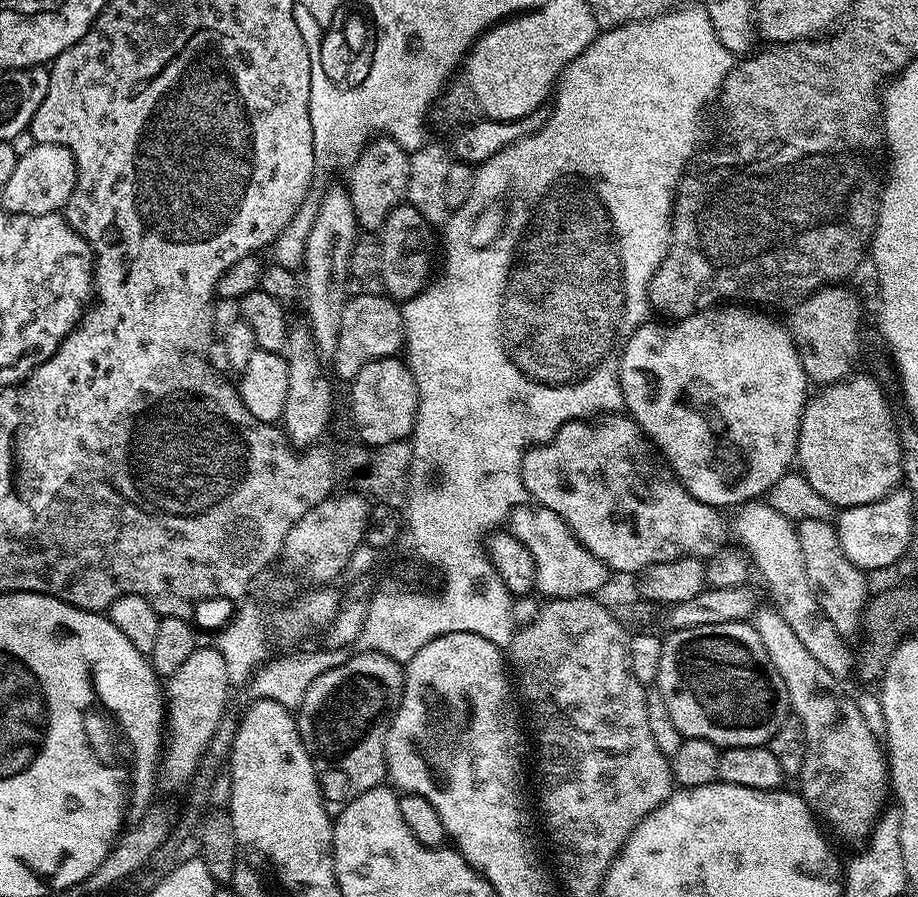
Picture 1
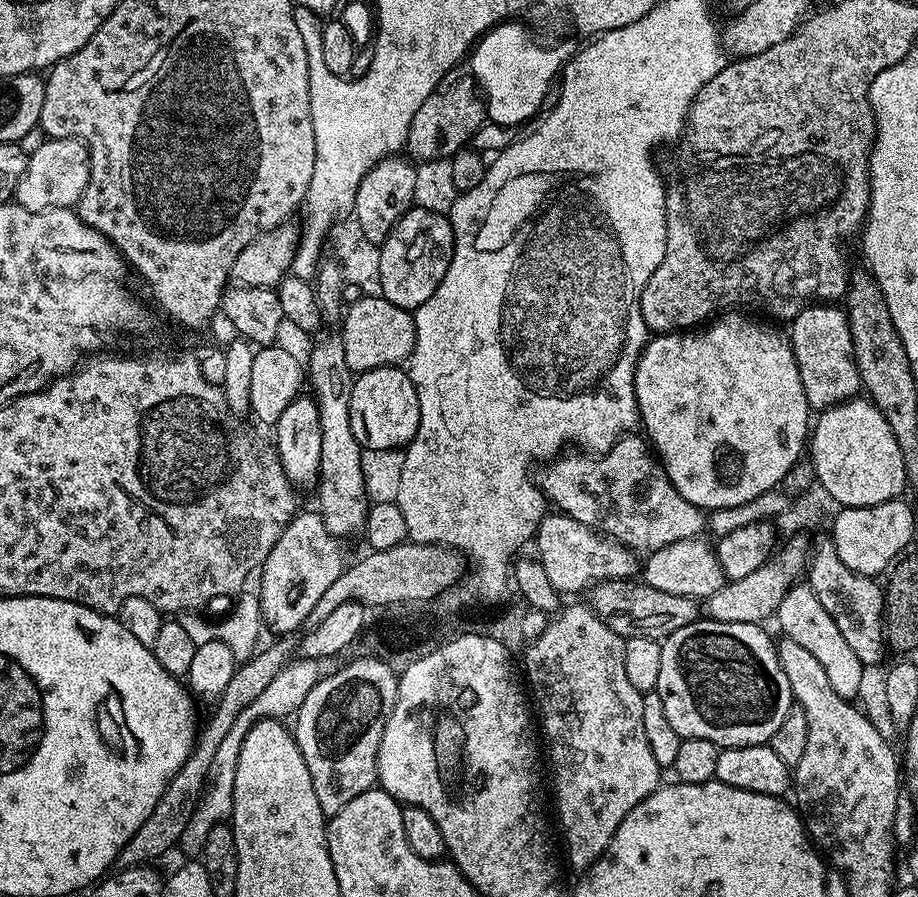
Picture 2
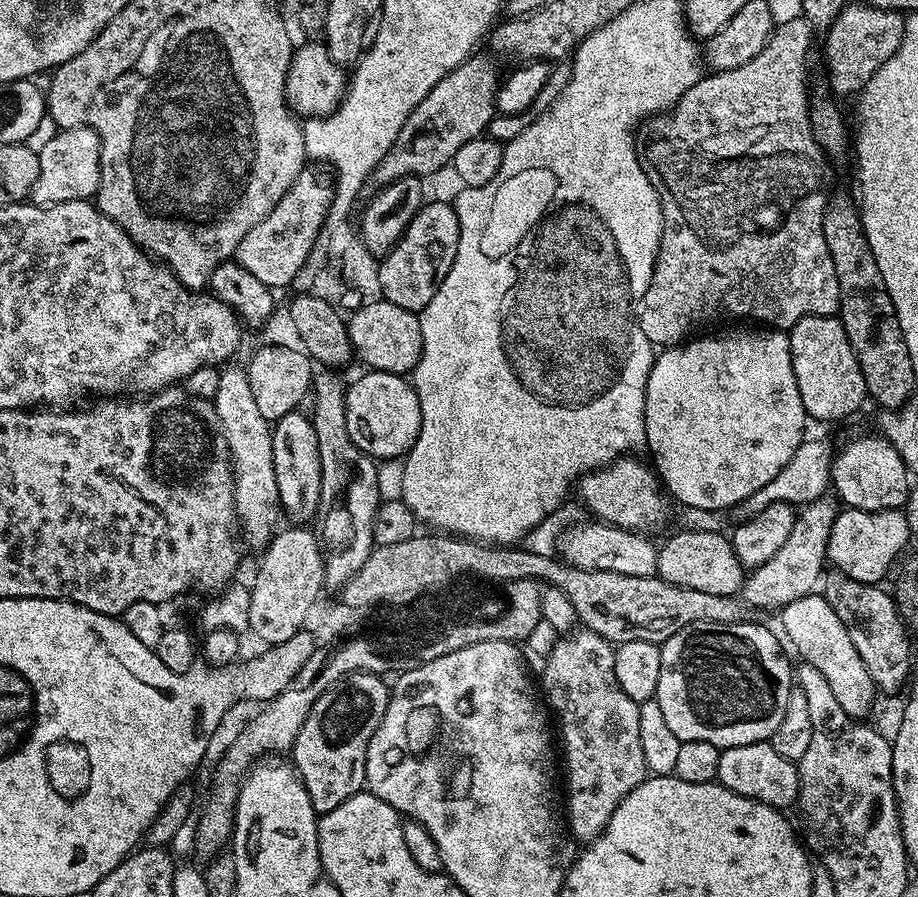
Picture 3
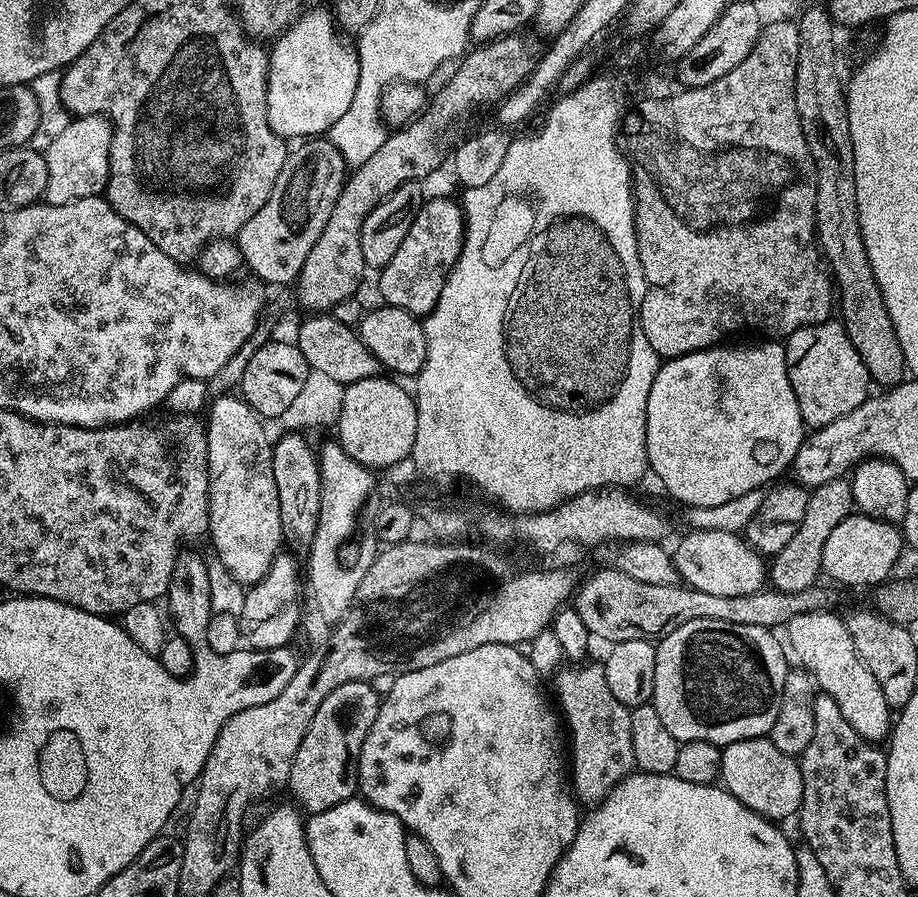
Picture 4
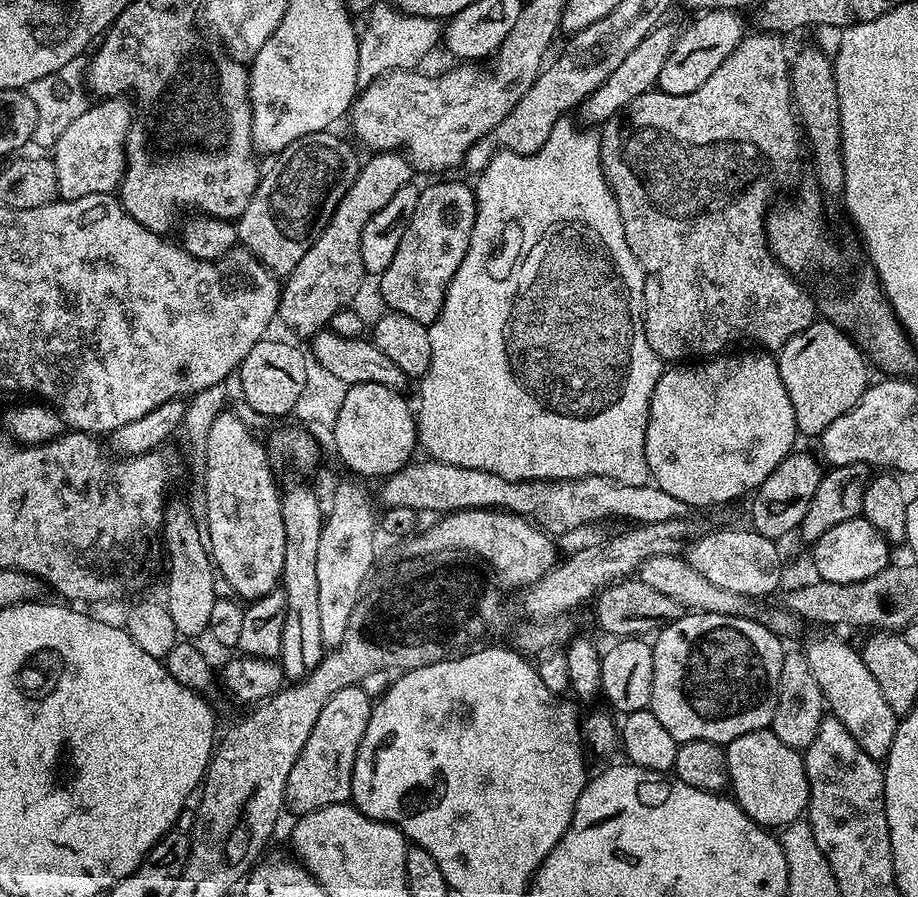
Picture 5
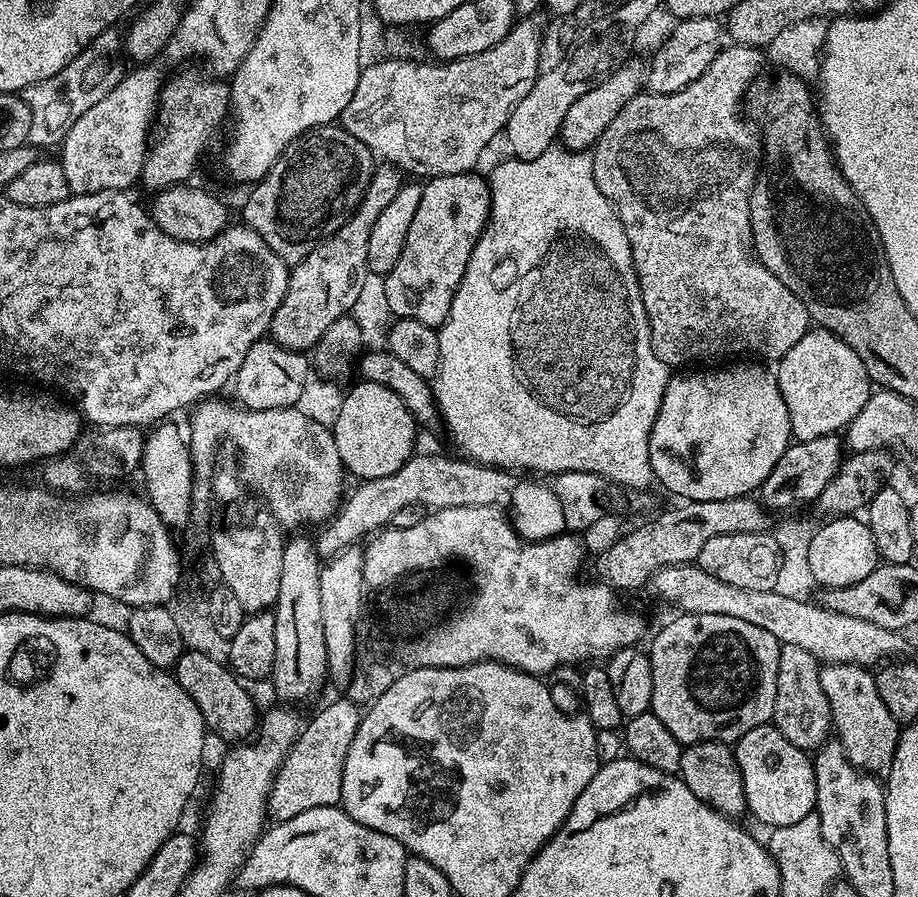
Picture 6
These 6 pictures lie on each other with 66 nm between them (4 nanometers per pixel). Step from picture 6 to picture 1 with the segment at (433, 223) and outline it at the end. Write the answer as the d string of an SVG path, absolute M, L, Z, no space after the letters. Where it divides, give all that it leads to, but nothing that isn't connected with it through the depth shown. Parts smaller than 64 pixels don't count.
M412 204L398 205L386 218L378 233L378 263L383 291L397 302L414 298L429 287L428 275L432 272L433 225Z

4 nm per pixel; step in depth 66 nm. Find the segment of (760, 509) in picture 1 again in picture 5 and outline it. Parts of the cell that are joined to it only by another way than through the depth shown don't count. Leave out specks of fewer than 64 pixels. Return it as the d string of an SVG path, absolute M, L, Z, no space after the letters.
M820 636L809 642L803 654L810 662L810 671L818 682L818 690L822 690L827 711L836 716L842 726L846 726L854 742L858 742L870 758L883 761L894 742L898 717L894 710L890 710L886 698L882 698L882 690L878 690L874 674L866 670L866 662L859 651L836 636Z

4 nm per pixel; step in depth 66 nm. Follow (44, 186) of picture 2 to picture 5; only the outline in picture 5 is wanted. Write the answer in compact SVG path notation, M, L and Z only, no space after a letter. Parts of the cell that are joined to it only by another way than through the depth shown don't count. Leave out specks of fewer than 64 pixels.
M104 98L89 106L62 133L50 156L58 170L59 199L77 200L90 194L112 194L119 189L124 176L124 144L133 115L133 105L127 99Z

